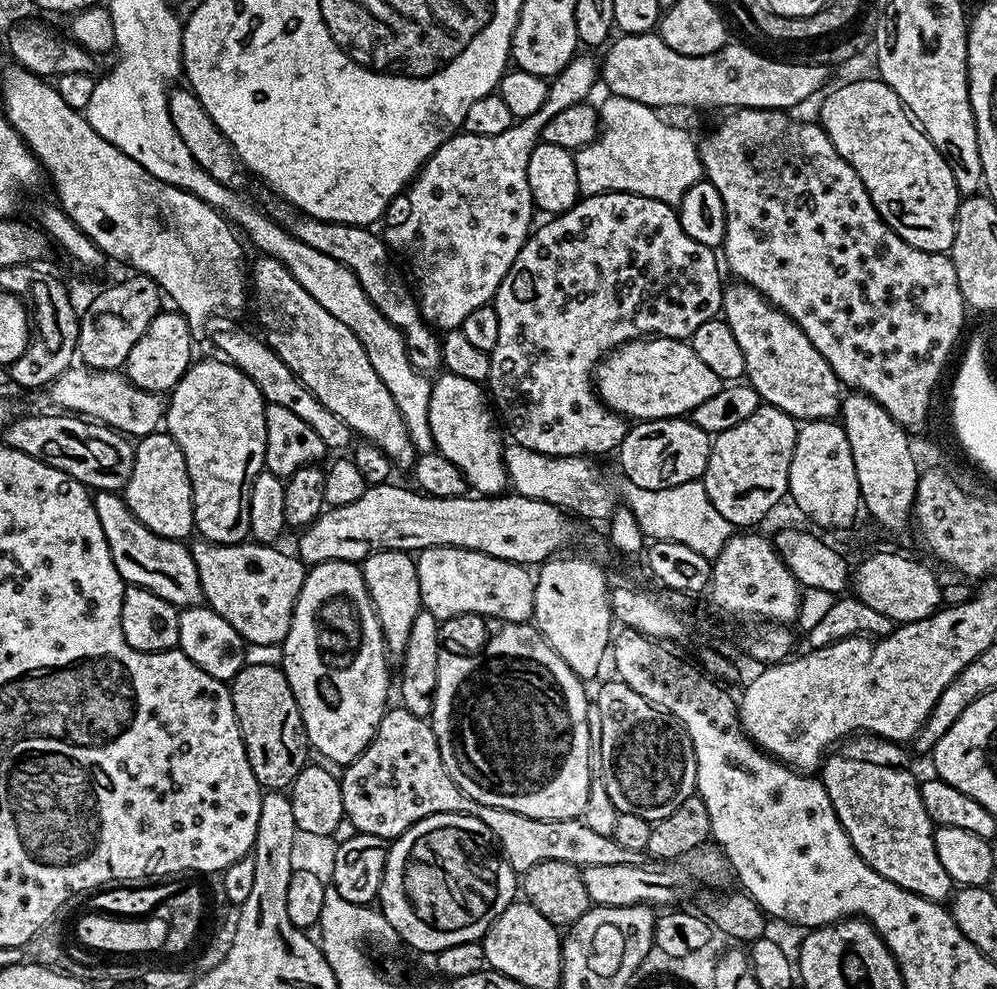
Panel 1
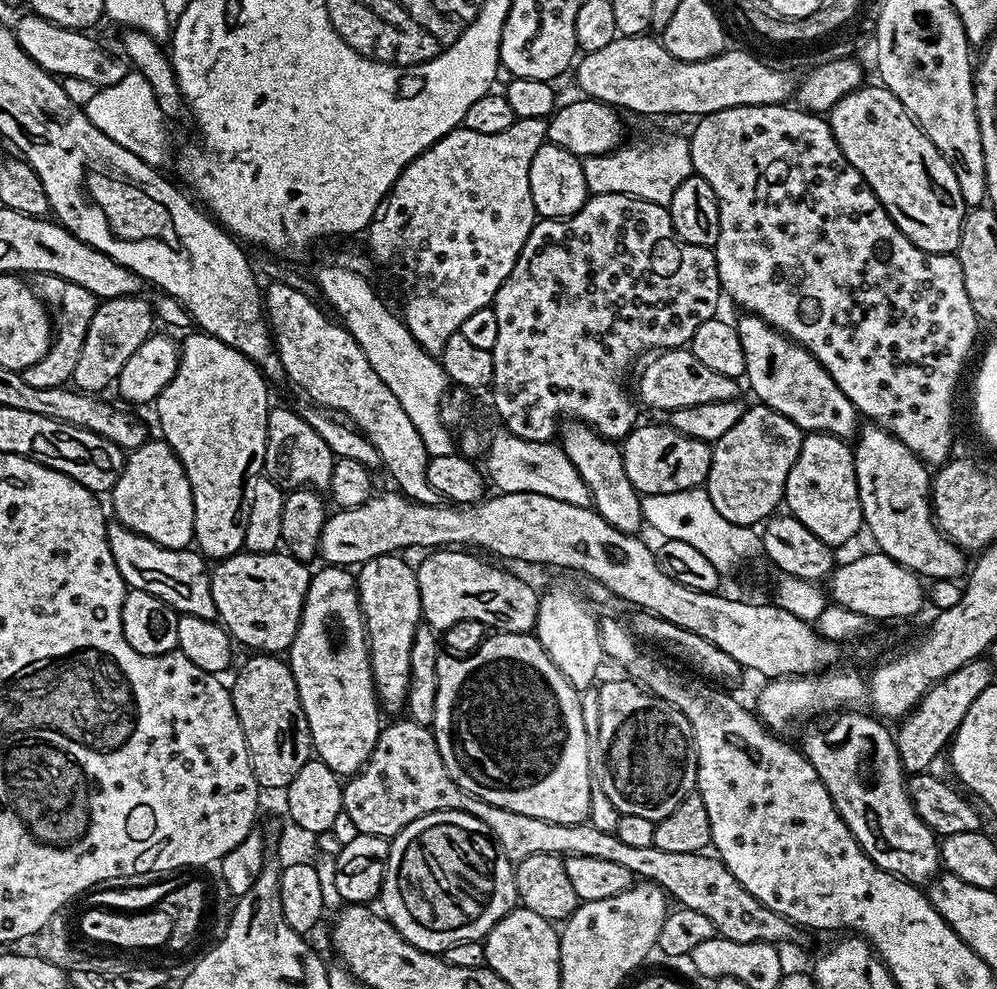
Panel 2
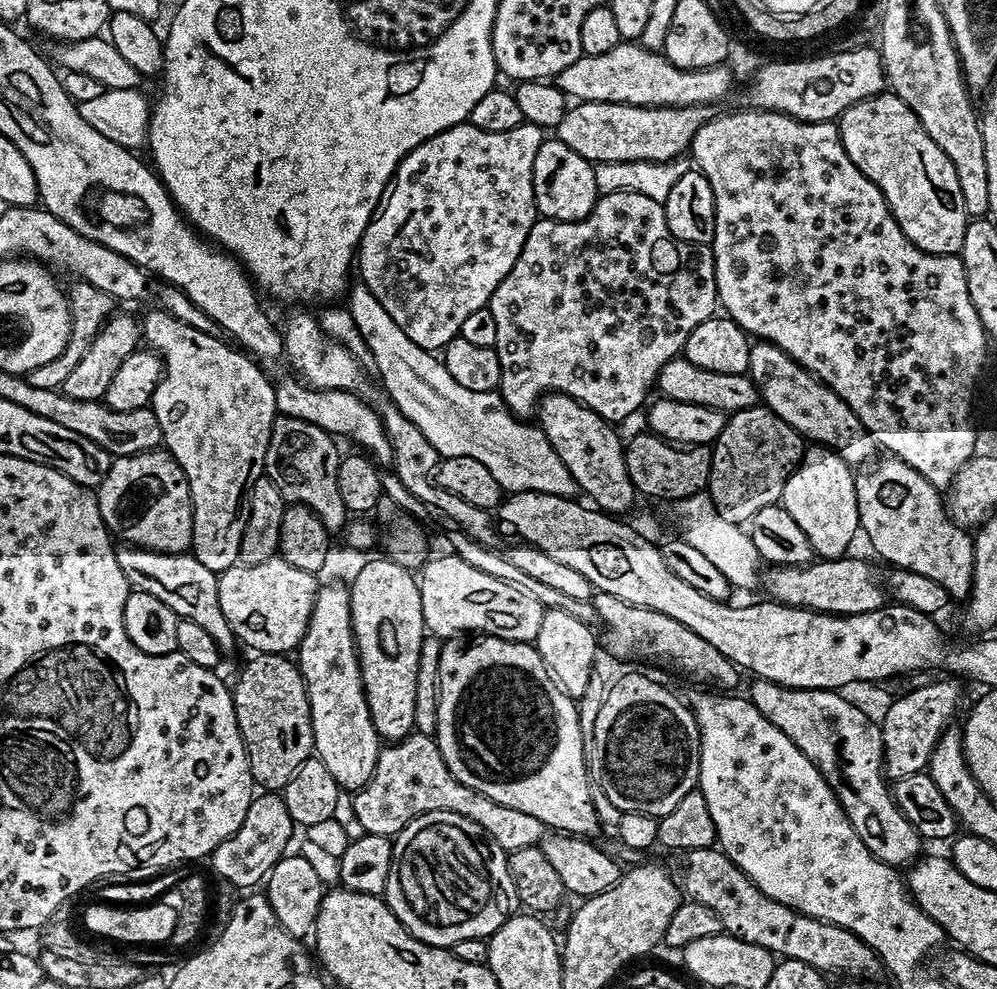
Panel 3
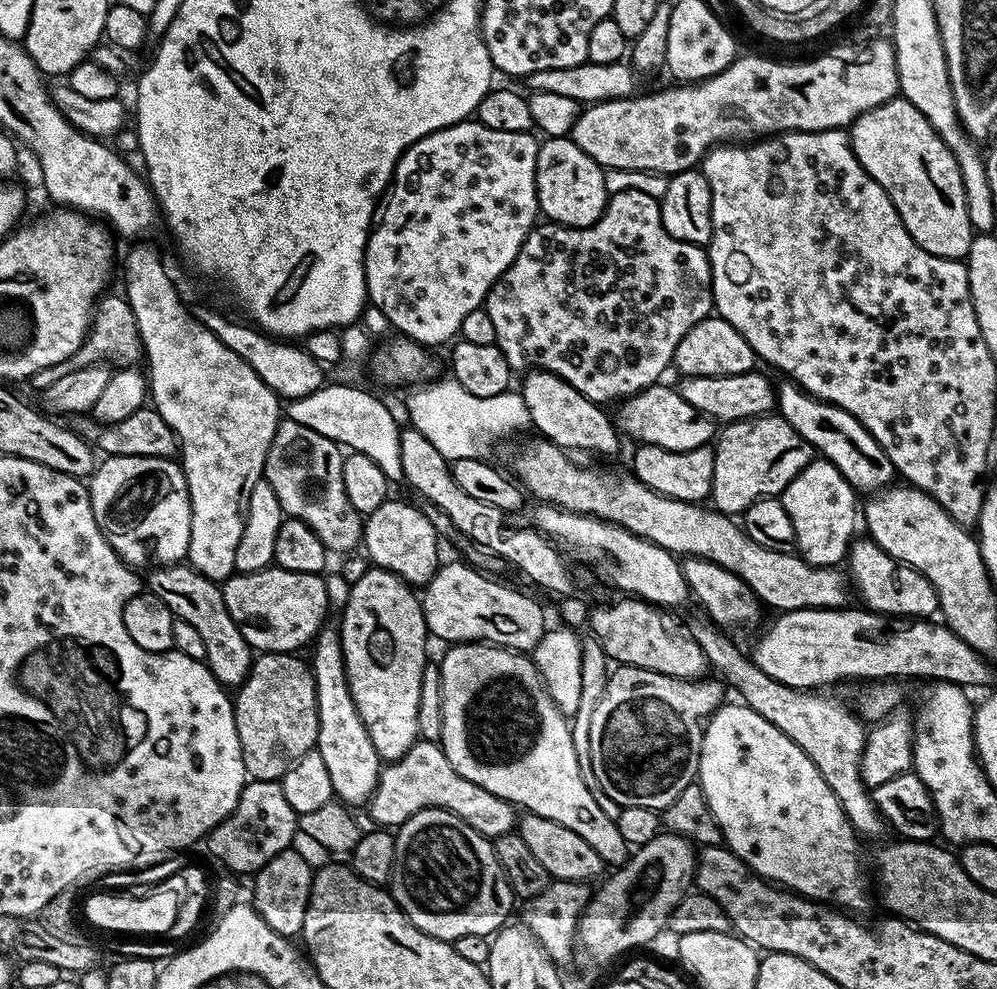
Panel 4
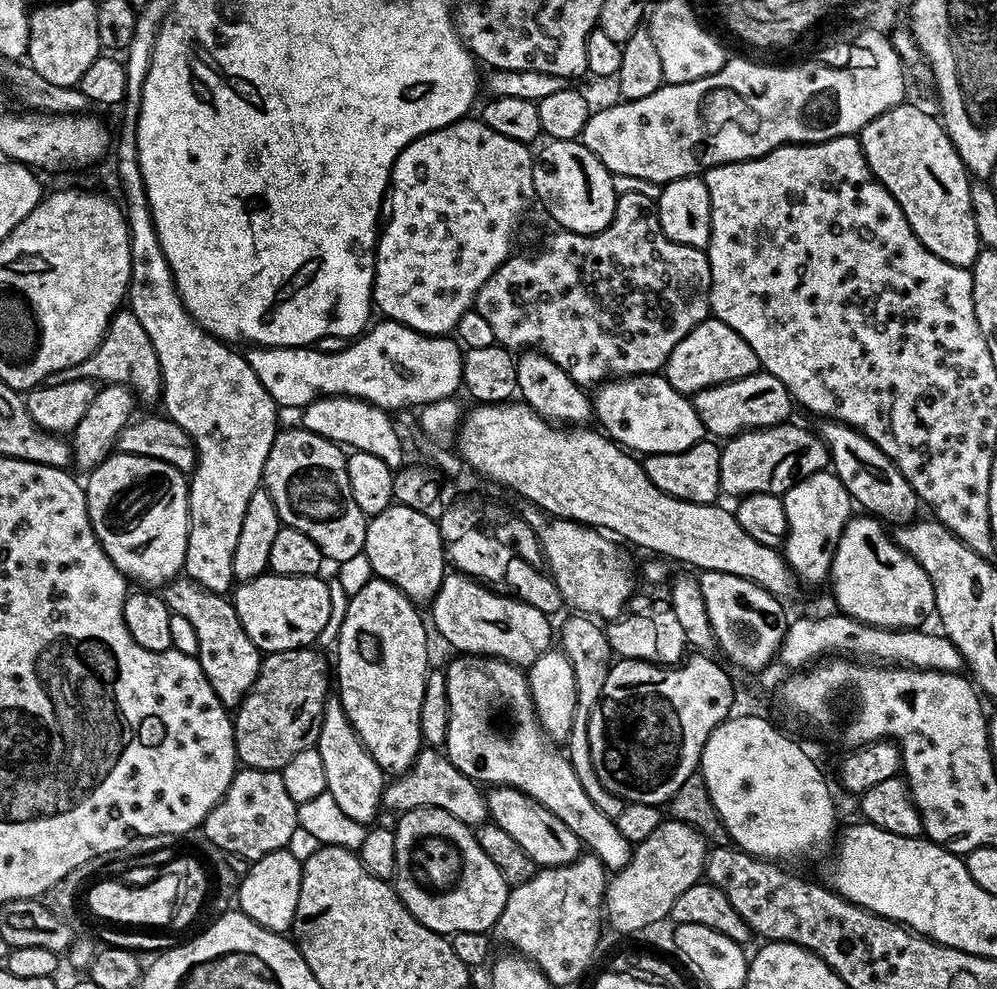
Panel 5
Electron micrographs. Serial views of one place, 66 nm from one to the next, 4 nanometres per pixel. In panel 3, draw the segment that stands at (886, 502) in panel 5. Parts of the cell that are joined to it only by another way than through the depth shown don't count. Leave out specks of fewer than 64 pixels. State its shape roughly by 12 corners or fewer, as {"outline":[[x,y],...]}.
{"outline":[[755,341],[763,403],[807,441],[867,465],[876,440],[780,347]]}

